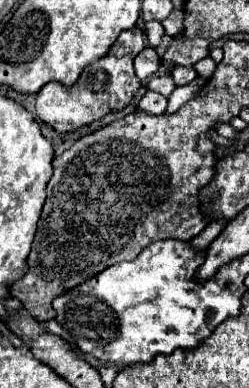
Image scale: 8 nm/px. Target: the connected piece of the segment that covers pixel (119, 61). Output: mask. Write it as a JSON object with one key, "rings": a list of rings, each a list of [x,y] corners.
{"rings":[[[134,27],[128,31],[122,31],[118,35],[118,41],[112,45],[110,53],[96,63],[88,65],[78,81],[70,87],[60,85],[60,83],[48,83],[40,93],[36,95],[36,113],[42,123],[50,125],[58,133],[70,133],[76,131],[92,121],[102,119],[108,113],[122,111],[128,107],[134,97],[138,95],[142,81],[138,83],[138,77],[134,73],[134,57],[144,49],[144,33],[142,29]]]}

